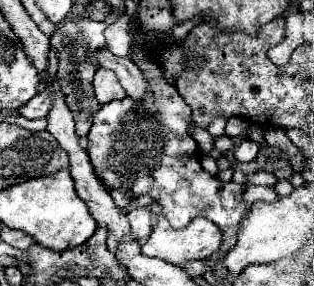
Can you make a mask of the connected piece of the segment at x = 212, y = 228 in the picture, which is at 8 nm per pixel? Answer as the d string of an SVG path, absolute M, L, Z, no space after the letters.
M152 204L152 212L156 212L160 216L160 220L154 226L148 242L142 246L144 256L154 256L154 258L166 260L170 264L180 264L180 262L188 262L188 260L204 260L218 252L218 248L222 244L222 230L214 222L210 222L206 218L194 218L186 228L176 230L166 222L166 218L162 218L160 208L156 204Z

